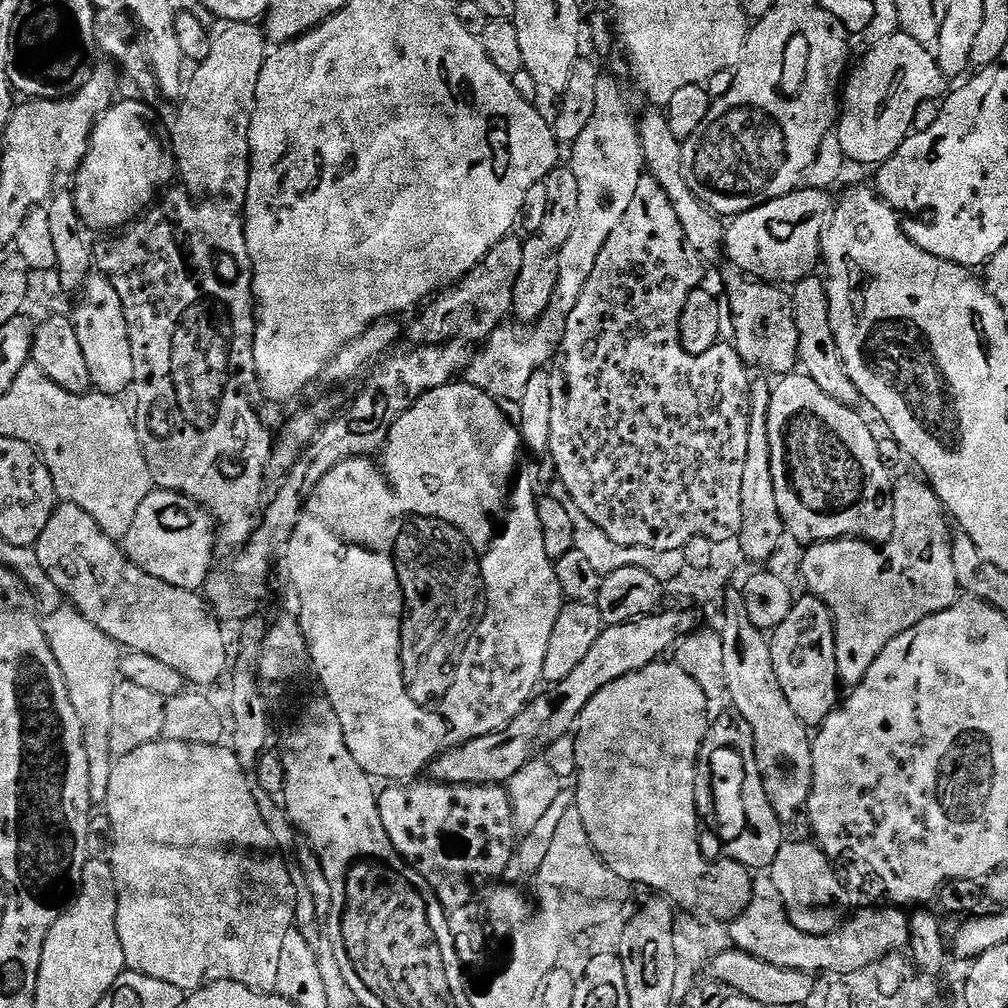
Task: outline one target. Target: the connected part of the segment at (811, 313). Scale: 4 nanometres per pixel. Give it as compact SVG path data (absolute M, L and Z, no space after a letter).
M816 274L809 275L803 280L797 280L790 292L792 309L796 314L796 325L800 335L800 363L799 367L834 402L842 402L848 408L856 408L862 397L858 386L846 374L846 366L842 362L842 354L838 350L838 342L834 338L834 330L830 326L830 302L828 301L828 285Z

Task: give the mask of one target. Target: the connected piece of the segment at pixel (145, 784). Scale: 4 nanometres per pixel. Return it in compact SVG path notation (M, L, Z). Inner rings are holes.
M161 738L150 742L148 745L139 746L138 749L125 756L119 757L113 763L112 773L110 774L110 788L108 801L106 803L108 810L108 820L112 823L112 856L110 855L110 863L112 873L114 874L114 882L116 883L116 905L118 906L118 914L116 915L116 925L118 926L118 938L122 942L122 954L124 955L124 966L127 971L137 972L143 976L150 978L158 978L158 982L170 982L170 986L178 986L178 990L182 990L186 994L191 994L210 986L214 982L238 982L242 986L246 986L255 992L266 992L269 994L276 992L278 986L278 961L282 955L282 941L285 940L286 934L290 934L290 930L295 925L295 894L294 885L290 882L290 870L288 869L289 861L280 852L277 842L274 842L274 837L270 834L269 827L262 822L262 817L258 812L258 808L254 802L254 796L251 793L249 777L245 770L238 764L238 759L235 758L231 747L216 745L198 745L190 742L172 742Z

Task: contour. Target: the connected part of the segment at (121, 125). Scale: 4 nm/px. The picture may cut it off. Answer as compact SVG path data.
M120 98L102 113L100 121L94 126L92 139L88 141L88 153L74 176L76 179L76 188L74 187L76 209L80 215L80 223L85 229L92 231L93 228L96 232L104 232L100 234L123 229L157 199L161 189L173 183L171 182L172 176L174 180L177 170L176 160L172 156L170 128L167 123L163 124L160 121L160 116L155 110L156 108L151 104L126 101Z

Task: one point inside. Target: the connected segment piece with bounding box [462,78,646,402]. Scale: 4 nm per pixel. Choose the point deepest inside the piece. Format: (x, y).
(607, 160)

